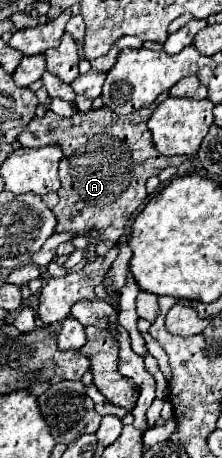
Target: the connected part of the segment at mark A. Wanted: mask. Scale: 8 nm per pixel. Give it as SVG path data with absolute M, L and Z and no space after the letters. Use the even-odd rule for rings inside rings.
M102 107L90 109L88 113L76 113L70 119L46 111L42 119L34 117L28 123L18 137L22 147L44 147L56 143L64 149L60 163L60 201L52 209L58 219L56 231L74 231L90 241L86 231L98 229L102 233L100 241L118 241L124 235L130 219L148 199L146 181L158 175L162 169L180 167L186 161L184 155L164 157L156 151L152 135L146 127L150 115L150 107L130 115L116 115L110 107Z

